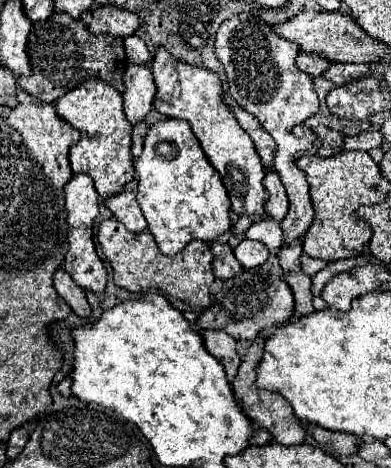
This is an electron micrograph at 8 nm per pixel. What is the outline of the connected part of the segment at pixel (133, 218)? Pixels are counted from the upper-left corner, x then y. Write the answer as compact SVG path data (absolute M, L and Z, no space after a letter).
M131 180L125 184L125 190L121 194L115 194L113 198L105 200L105 206L113 212L113 216L127 226L131 232L143 232L147 228L147 222L143 218L143 212L137 204L137 180Z

